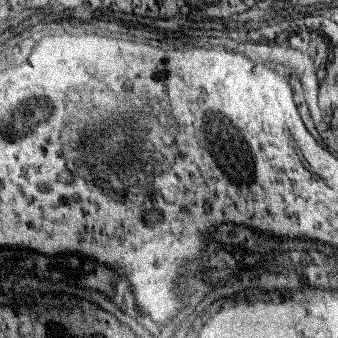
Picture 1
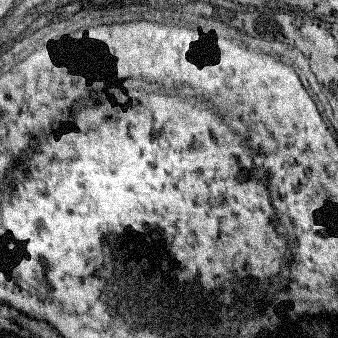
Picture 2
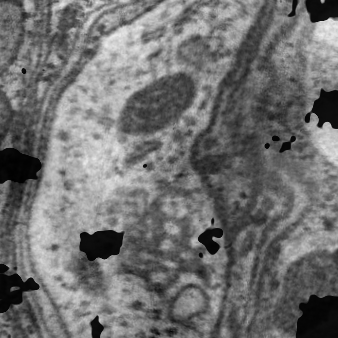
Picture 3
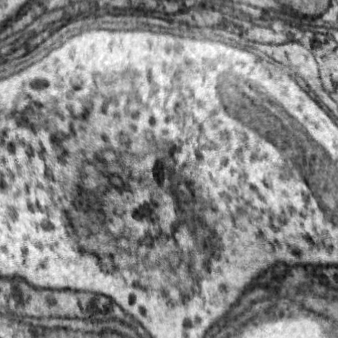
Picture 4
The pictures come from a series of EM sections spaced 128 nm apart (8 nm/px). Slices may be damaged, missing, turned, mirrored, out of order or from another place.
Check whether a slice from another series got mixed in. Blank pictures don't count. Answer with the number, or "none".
none

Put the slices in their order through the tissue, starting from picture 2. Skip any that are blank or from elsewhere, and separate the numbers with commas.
2, 4, 1, 3

